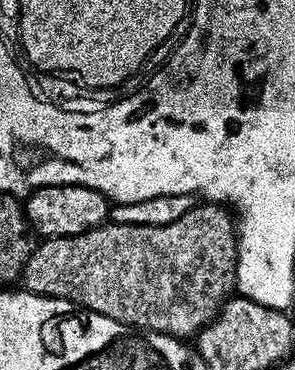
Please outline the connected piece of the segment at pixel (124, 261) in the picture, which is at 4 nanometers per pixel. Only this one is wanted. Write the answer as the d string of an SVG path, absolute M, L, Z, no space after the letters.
M201 202L198 208L189 208L182 216L169 220L166 224L111 224L104 222L97 228L85 233L71 234L67 237L51 237L42 239L34 247L33 253L27 258L19 277L24 291L33 292L36 296L50 296L56 300L70 300L78 308L85 308L95 314L103 314L107 318L115 318L115 322L123 322L132 328L140 328L146 332L158 332L164 336L193 338L206 324L217 319L218 312L226 300L234 295L237 283L237 226L228 207L212 202Z

